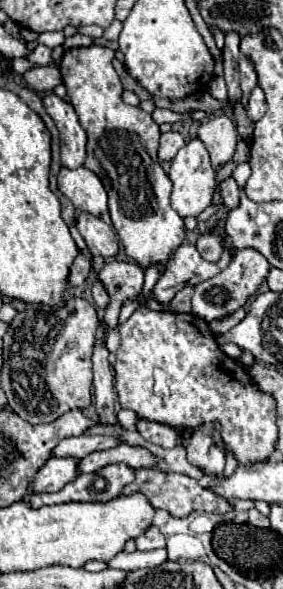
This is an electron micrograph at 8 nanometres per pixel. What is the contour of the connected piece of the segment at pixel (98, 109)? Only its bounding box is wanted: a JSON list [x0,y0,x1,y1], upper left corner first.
[60,44,186,272]

